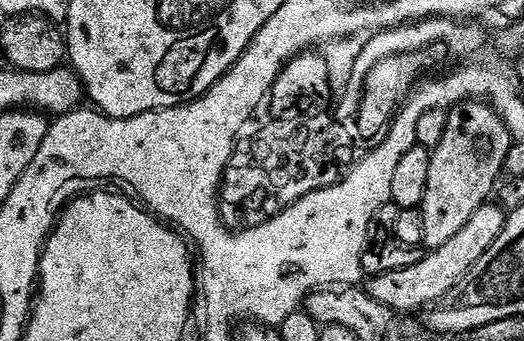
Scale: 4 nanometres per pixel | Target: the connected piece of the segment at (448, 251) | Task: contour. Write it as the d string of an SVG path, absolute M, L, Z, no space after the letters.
M499 202L483 203L478 213L474 213L474 217L466 221L464 228L451 241L429 250L422 257L422 261L418 261L418 265L371 276L366 283L368 295L392 311L401 313L416 313L412 311L420 310L423 312L431 308L447 299L448 294L458 285L458 281L462 281L462 277L466 277L466 273L470 273L470 269L474 269L474 265L482 261L482 253L486 253L486 249L490 249L490 245L498 241L498 233L502 233L506 224L508 224L508 215Z

